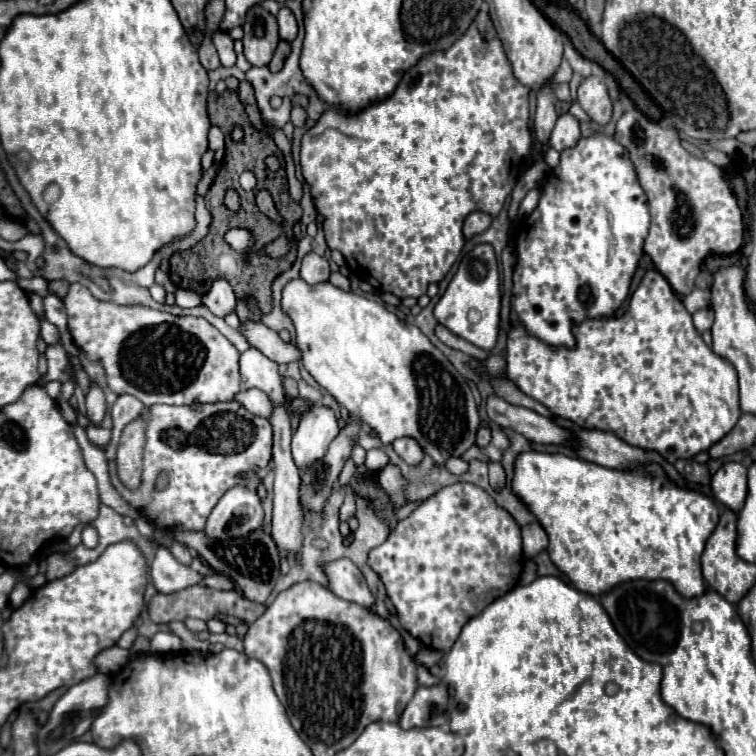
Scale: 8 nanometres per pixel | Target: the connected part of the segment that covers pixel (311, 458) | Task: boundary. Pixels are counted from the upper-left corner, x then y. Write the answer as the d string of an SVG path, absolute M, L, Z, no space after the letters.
M314 405L308 413L300 417L300 425L292 437L292 455L298 469L308 469L312 463L320 461L330 441L340 433L338 419L332 409L324 405Z

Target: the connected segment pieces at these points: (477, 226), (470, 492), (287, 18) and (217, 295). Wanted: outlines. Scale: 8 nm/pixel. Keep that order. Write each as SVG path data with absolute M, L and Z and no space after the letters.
M484 211L470 213L466 217L466 221L464 221L464 235L466 235L466 239L470 239L476 233L482 233L484 229L490 227L490 223L492 223L492 217L488 213L484 213Z
M454 483L426 499L410 517L398 521L390 537L368 553L370 569L380 577L398 613L400 627L424 647L448 653L462 625L494 599L508 593L522 573L522 539L514 517L496 505L494 497L472 483Z
M282 7L276 17L278 17L278 27L280 27L280 39L294 41L296 33L298 33L298 25L296 25L292 11L288 7Z
M216 279L210 291L202 297L202 303L218 317L228 315L236 307L236 295L226 279Z

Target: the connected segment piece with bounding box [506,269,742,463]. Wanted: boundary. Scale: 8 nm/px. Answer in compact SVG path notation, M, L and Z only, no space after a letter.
M646 271L646 275L642 277L638 289L632 293L630 297L630 305L628 311L622 317L606 317L606 319L584 319L580 325L576 325L572 329L574 339L576 339L576 347L568 349L568 347L552 347L540 339L536 339L534 335L528 335L528 331L522 325L514 325L508 333L508 345L506 345L506 375L532 399L536 399L538 403L542 403L544 407L548 407L556 417L568 419L584 429L598 429L598 431L610 431L616 437L620 437L622 441L626 441L632 447L644 449L644 451L656 451L664 461L674 463L676 459L690 459L694 455L698 455L700 451L710 449L716 441L720 441L738 421L738 417L742 415L740 411L740 403L738 403L738 375L736 369L730 361L726 361L724 357L716 355L704 341L700 331L694 327L692 323L692 315L684 309L680 297L674 295L672 287L668 285L668 281L662 277L662 273L658 271Z

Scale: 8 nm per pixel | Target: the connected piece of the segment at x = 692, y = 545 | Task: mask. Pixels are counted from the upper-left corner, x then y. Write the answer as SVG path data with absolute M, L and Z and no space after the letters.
M524 451L518 453L514 463L512 491L536 515L550 539L548 553L552 563L566 573L578 591L598 597L598 593L606 593L606 589L612 589L618 581L642 577L650 581L674 581L678 593L684 597L698 597L698 593L704 593L706 585L700 573L700 555L706 537L710 537L714 525L718 525L718 505L706 493L668 479L660 463L650 461L632 469L608 469L562 453Z

